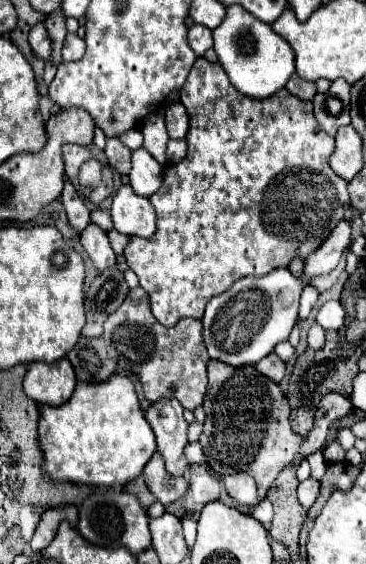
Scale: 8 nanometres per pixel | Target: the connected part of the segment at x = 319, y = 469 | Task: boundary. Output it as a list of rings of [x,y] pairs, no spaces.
[[[314,452],[312,456],[308,456],[308,462],[310,462],[310,466],[312,466],[312,476],[314,476],[316,480],[320,480],[320,478],[324,476],[326,468],[328,468],[328,462],[324,460],[322,452]]]

